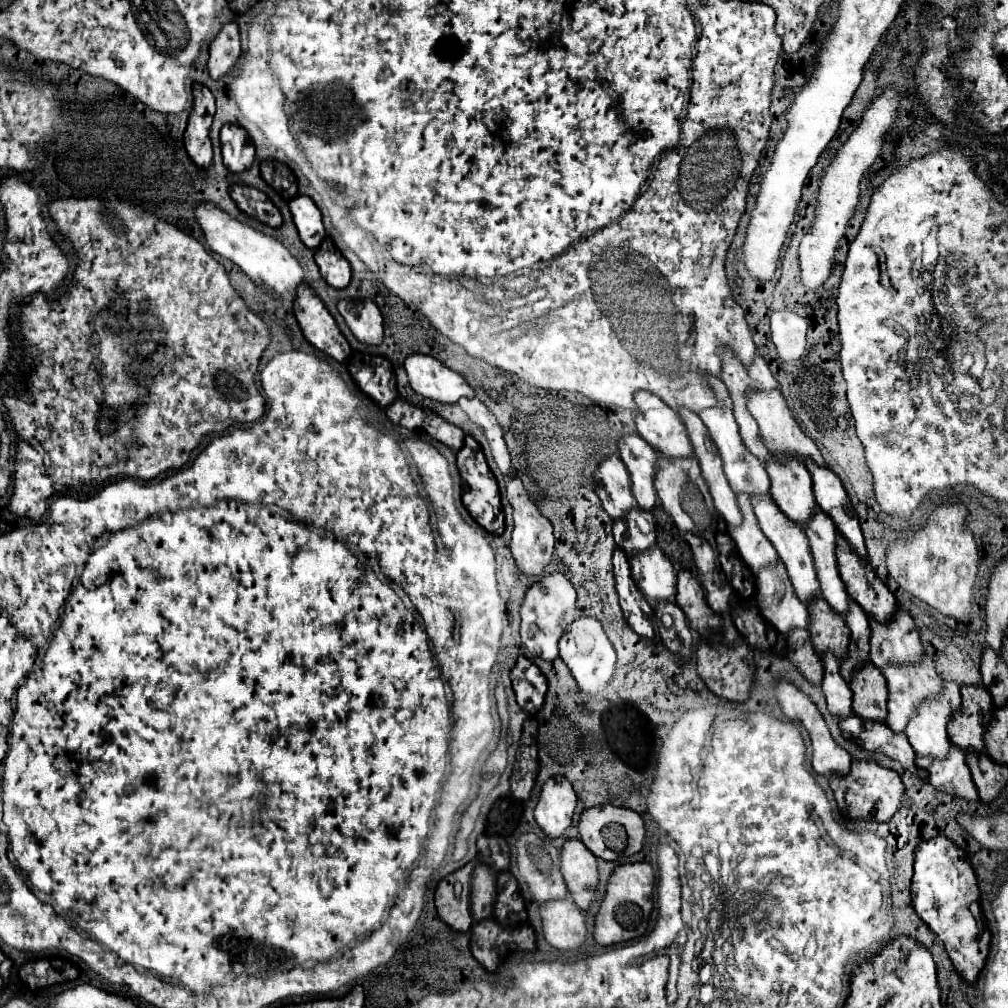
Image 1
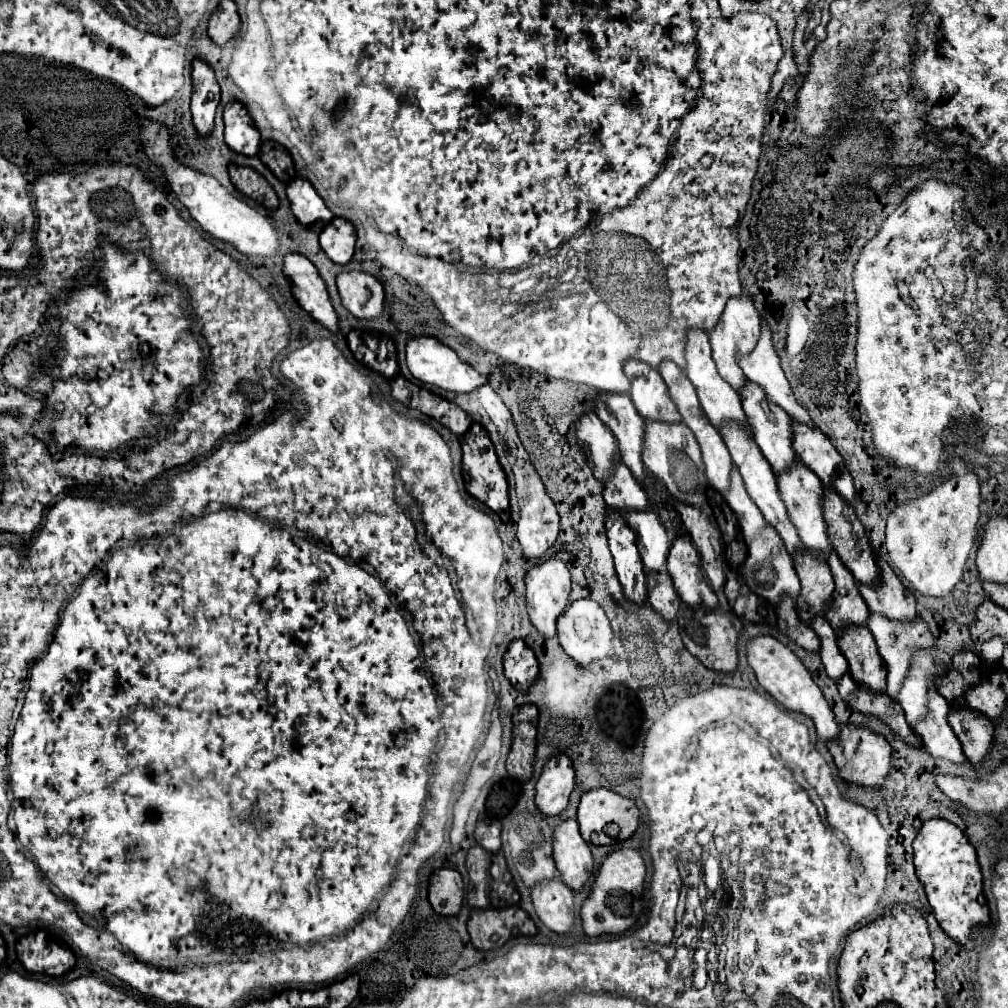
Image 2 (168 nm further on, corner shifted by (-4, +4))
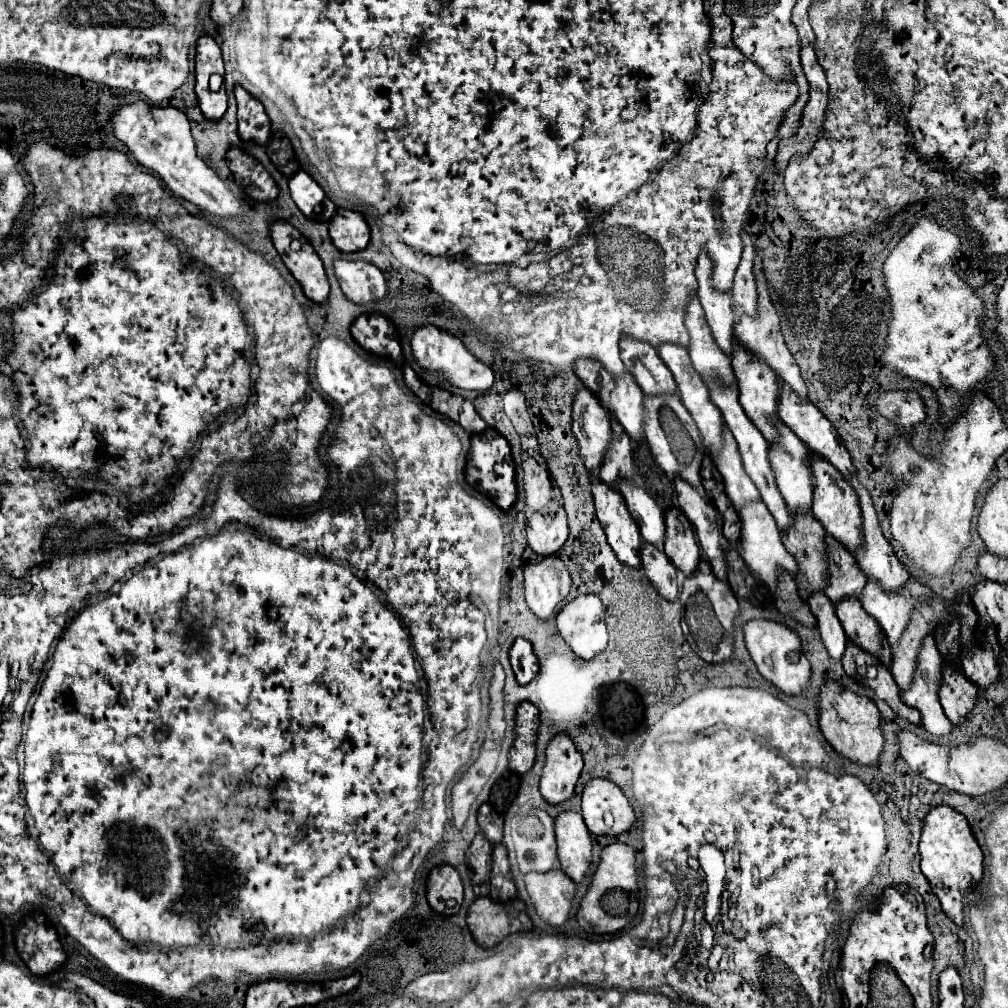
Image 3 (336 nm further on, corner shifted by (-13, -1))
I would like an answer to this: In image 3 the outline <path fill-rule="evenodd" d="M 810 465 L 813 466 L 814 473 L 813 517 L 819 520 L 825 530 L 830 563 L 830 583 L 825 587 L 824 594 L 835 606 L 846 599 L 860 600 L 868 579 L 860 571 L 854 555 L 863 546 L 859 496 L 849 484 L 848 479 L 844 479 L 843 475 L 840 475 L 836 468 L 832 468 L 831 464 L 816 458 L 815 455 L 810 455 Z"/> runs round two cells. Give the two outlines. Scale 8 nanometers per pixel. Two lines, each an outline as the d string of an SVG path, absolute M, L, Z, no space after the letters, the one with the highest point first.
M810 455L810 465L813 466L814 473L813 517L823 525L826 535L835 538L847 548L848 552L858 553L863 546L863 534L861 507L857 492L851 487L848 479L844 479L836 468L832 468L831 464L824 462L823 459Z
M826 535L827 553L830 563L830 583L825 587L824 594L831 603L838 606L842 600L862 599L867 581L854 553L837 542L832 536Z

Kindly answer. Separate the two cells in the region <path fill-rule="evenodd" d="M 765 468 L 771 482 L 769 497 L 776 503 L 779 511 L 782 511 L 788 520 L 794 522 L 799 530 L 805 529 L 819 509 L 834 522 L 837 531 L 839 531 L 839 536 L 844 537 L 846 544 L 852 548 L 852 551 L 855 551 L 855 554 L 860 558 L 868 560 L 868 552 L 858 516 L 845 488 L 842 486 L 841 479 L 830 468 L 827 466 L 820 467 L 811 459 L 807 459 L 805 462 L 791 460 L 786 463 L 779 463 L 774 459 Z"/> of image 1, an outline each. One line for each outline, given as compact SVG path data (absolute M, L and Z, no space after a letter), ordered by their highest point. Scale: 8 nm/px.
M774 459L765 468L771 482L769 497L788 520L804 530L818 510L812 477L805 462L779 463Z
M807 459L805 466L812 477L814 498L818 509L834 522L839 536L844 537L852 551L855 551L860 558L868 560L858 516L842 486L841 479L830 468L818 466L814 460Z

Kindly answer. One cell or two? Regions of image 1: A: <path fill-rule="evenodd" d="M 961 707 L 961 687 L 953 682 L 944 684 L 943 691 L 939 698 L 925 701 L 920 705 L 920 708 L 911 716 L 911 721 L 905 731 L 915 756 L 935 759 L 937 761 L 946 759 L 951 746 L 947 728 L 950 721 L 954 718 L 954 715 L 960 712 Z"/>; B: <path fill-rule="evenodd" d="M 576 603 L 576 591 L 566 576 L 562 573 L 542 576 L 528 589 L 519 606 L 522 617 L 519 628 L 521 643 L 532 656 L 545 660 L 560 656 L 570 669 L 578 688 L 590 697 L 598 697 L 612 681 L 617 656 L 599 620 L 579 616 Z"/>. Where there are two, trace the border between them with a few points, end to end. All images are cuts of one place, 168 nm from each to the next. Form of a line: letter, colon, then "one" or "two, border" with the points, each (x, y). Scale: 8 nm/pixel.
A: one
B: two, border (579, 618), (576, 618), (558, 639), (559, 655)

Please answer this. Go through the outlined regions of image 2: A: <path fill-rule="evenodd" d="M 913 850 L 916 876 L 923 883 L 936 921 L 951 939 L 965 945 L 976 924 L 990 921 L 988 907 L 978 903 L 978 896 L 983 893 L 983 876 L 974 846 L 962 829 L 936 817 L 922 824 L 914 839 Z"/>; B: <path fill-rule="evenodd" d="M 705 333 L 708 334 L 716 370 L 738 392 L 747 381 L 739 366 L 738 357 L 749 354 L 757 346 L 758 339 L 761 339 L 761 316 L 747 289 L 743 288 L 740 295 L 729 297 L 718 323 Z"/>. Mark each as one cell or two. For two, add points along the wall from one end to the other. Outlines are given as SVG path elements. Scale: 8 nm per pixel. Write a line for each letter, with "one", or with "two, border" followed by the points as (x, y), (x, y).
A: one
B: one

